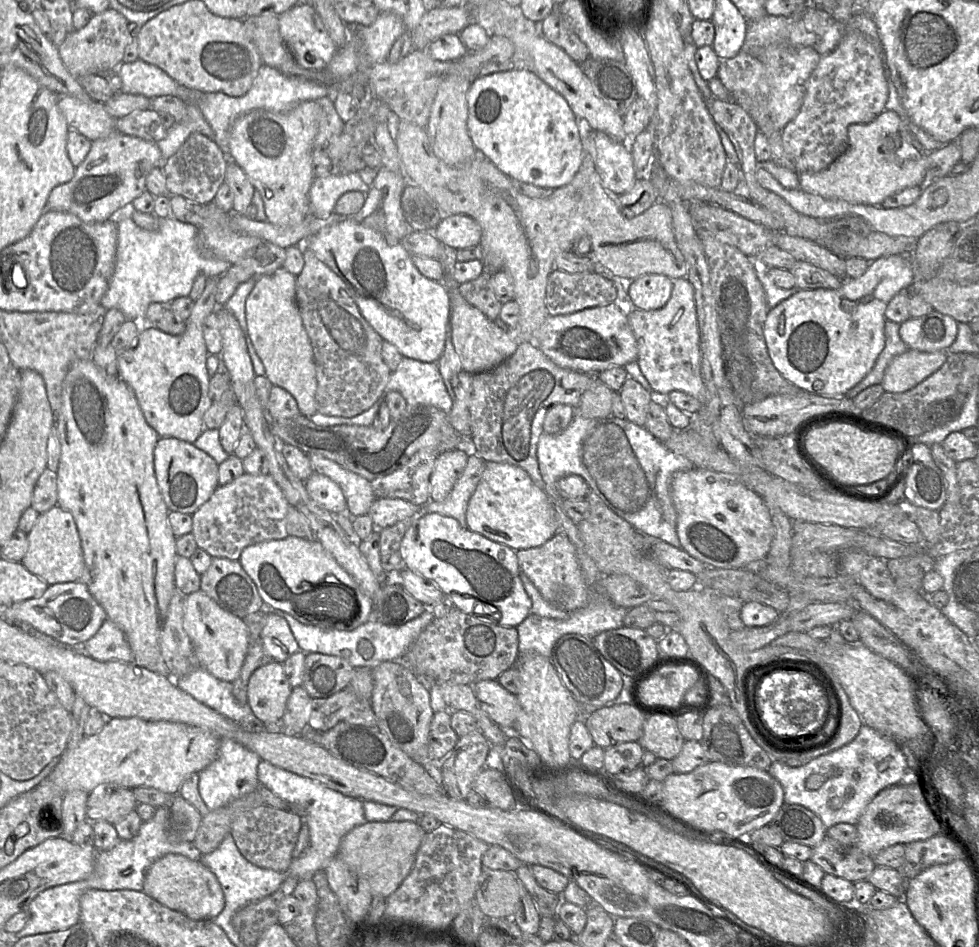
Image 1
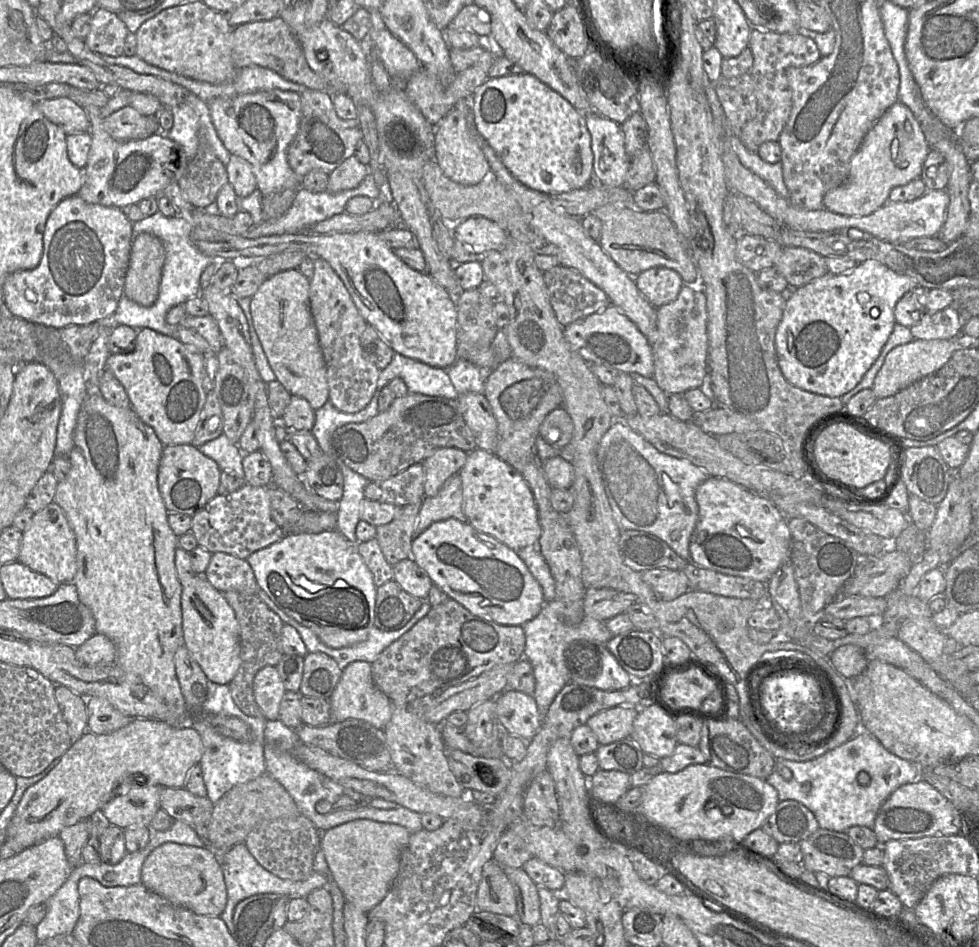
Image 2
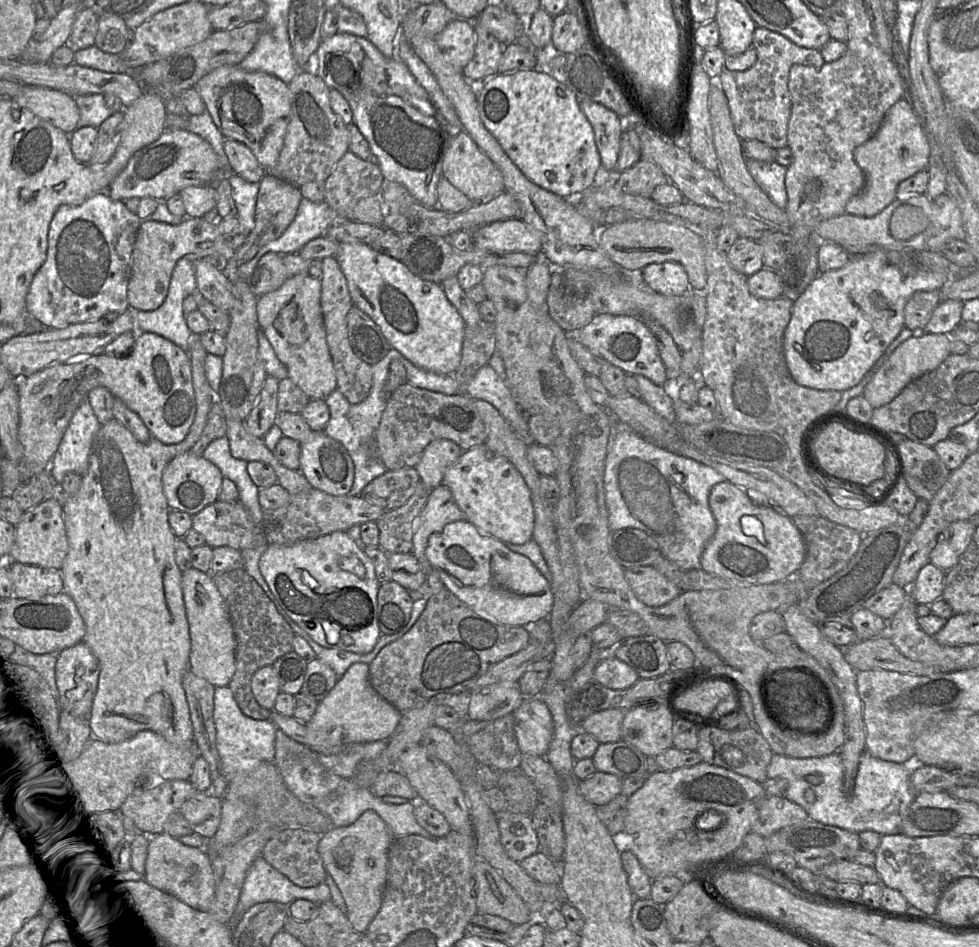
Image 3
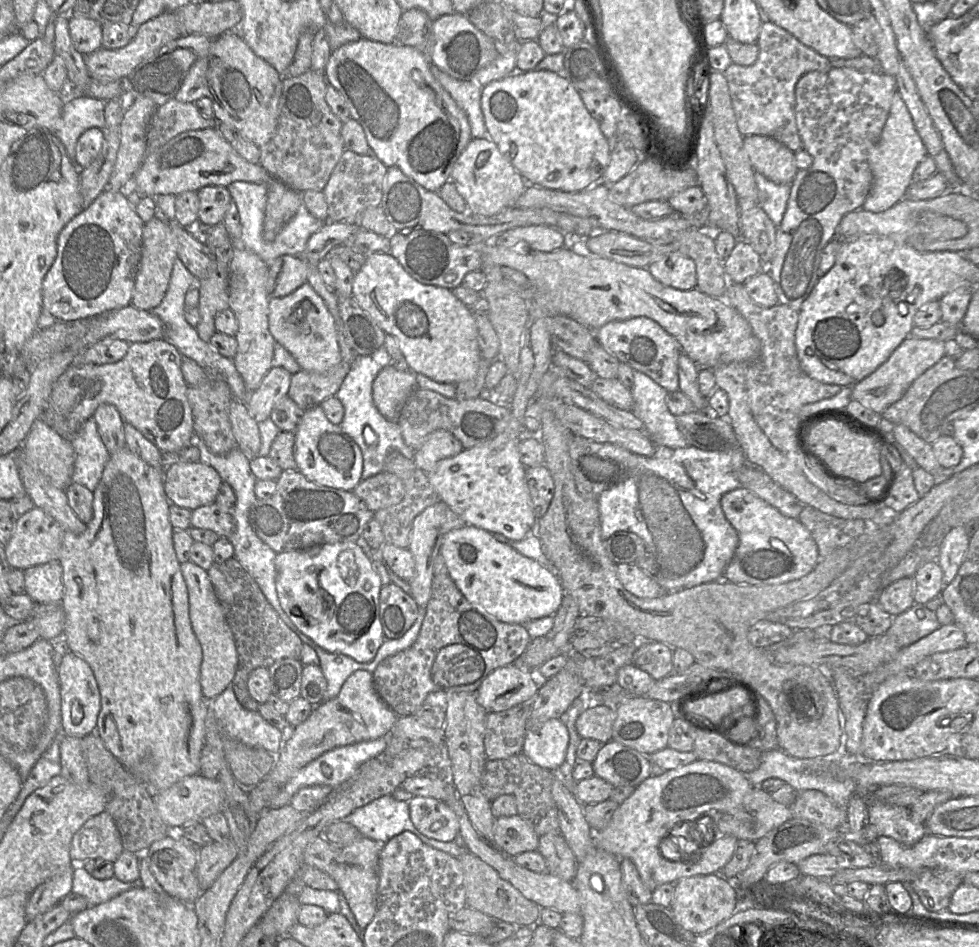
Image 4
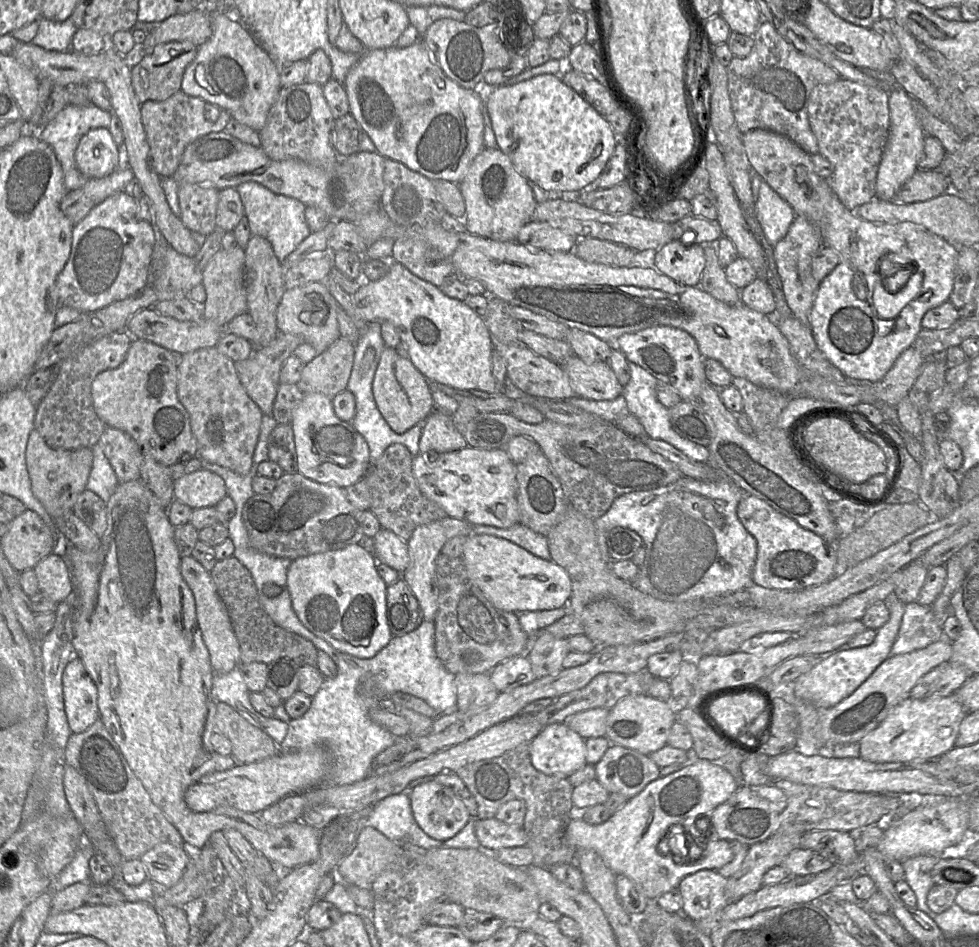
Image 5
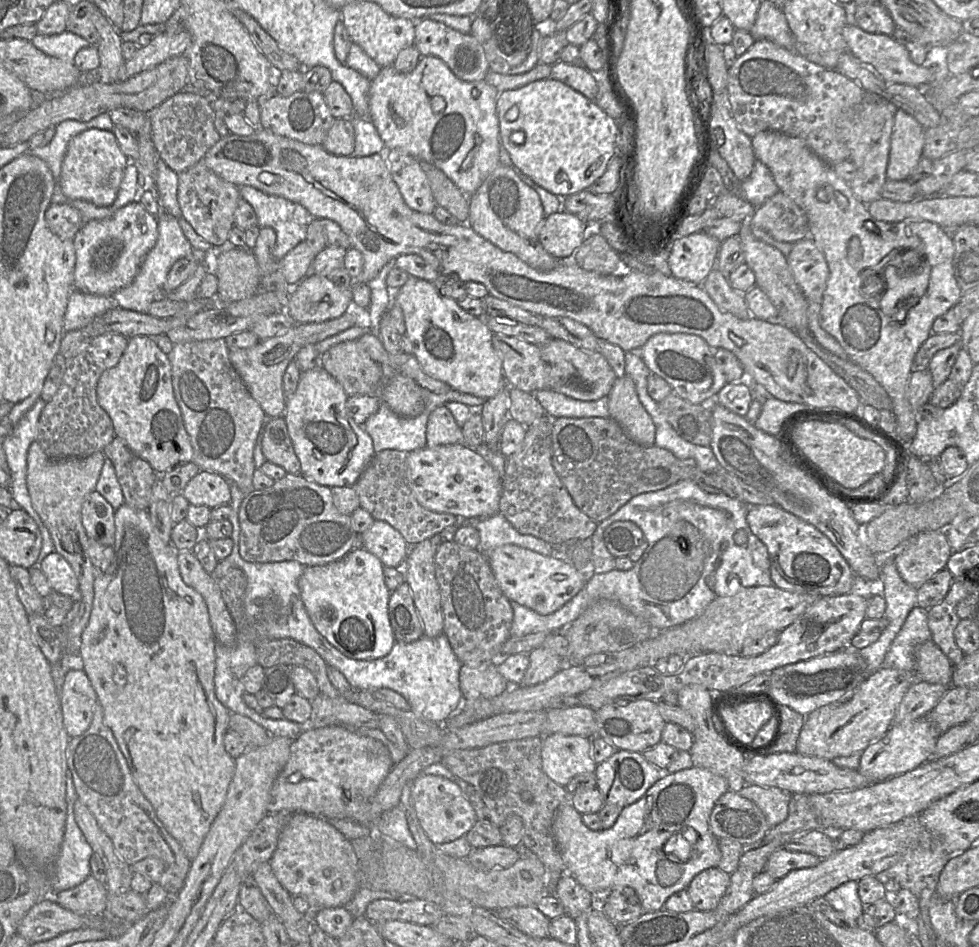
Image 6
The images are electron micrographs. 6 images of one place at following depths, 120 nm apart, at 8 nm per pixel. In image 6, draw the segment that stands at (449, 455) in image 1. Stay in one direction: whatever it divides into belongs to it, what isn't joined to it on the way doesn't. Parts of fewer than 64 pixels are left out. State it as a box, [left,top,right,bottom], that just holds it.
[426,405,465,447]

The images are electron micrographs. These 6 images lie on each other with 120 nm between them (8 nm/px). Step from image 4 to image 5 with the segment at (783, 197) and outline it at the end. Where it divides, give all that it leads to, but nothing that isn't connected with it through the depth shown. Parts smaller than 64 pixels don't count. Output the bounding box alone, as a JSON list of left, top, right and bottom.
[755,181,796,246]

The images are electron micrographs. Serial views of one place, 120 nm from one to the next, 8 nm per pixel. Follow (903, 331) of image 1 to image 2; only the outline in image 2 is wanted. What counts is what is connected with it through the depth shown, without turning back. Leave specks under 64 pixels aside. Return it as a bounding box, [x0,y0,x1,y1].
[910,306,963,339]

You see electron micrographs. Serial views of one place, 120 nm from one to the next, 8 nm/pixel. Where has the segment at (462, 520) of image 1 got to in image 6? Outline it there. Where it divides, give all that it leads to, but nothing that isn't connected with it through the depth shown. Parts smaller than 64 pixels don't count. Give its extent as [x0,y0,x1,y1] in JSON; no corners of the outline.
[400,534,444,638]

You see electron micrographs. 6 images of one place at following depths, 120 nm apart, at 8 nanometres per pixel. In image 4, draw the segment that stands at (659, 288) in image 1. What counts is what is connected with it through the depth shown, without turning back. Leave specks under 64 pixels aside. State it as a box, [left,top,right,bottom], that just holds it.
[647,251,697,291]

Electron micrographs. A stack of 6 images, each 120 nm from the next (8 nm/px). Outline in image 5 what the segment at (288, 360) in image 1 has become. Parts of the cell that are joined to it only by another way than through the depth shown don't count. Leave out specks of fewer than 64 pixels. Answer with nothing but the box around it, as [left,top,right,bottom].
[277,282,340,355]

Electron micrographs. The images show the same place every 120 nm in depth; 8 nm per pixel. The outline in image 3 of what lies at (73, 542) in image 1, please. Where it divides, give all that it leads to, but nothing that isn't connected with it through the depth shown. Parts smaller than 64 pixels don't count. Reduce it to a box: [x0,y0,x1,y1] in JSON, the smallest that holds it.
[10,498,68,570]

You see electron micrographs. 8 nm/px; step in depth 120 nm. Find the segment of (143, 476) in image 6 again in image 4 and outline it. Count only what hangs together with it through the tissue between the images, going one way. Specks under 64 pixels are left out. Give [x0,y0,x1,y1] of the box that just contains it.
[93,405,126,454]

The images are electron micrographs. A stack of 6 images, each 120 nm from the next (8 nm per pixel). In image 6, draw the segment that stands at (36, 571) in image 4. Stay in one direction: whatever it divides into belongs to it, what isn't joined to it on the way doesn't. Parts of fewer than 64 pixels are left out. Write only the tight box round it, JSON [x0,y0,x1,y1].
[39,551,80,600]

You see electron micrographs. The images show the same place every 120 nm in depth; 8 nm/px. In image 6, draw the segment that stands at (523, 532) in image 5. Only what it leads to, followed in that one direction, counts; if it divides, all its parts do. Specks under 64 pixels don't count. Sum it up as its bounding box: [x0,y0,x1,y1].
[439,512,554,556]

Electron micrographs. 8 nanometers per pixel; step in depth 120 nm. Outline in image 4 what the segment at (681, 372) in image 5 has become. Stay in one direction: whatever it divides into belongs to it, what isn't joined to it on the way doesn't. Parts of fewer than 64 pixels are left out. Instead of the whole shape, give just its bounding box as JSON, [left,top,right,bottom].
[594,317,682,392]

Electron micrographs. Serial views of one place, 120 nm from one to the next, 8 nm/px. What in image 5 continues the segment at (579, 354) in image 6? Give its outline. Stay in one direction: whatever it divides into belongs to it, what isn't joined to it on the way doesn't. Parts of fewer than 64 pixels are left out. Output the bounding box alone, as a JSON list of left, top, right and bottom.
[560,355,623,400]

